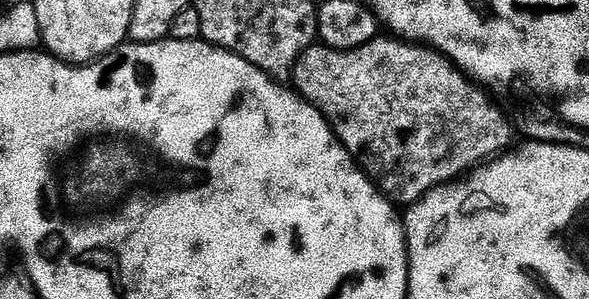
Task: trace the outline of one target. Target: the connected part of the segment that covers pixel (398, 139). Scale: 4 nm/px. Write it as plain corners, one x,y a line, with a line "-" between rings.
377,37
366,45
355,47
349,51
337,51
335,47
327,45
314,45
310,49
306,49
306,53
298,61
294,85
299,94
303,95
308,102
315,103
316,108
328,119
328,124
332,126
332,131
340,140
340,144
352,154
352,158
359,163
360,170
384,192
385,196
396,205
401,205
400,203
413,205
424,200
436,188
451,184
453,181
475,172
481,165
503,156
508,151
507,147
512,143
512,123
508,120
507,113
484,92
487,90
475,79
465,75
447,55
442,54
435,47
405,41
400,37
391,38

